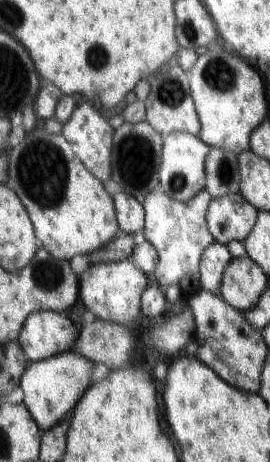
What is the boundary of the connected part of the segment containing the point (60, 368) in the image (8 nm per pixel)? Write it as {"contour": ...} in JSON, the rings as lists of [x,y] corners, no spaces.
{"contour":[[[74,350],[56,354],[51,358],[30,363],[22,374],[19,386],[24,391],[23,406],[41,433],[63,422],[92,385],[94,364],[79,356]]]}

